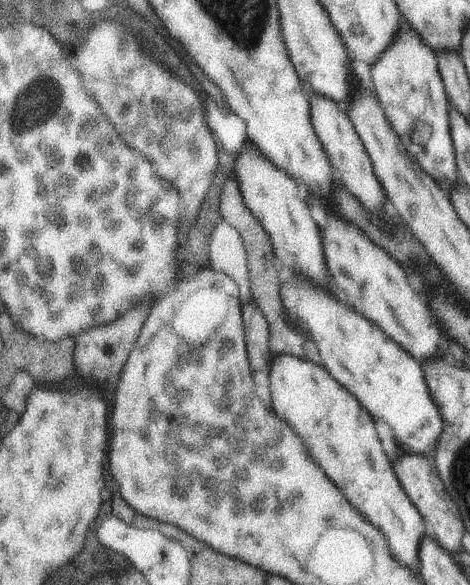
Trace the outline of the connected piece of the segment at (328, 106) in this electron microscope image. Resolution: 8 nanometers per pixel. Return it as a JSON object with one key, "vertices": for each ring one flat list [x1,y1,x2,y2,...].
{"vertices":[[309,93,312,126,318,135,323,149,340,183,346,187,370,212,378,214,382,206,382,186,375,175,371,156,366,152,350,118,347,117,347,104,336,102,322,93]]}

